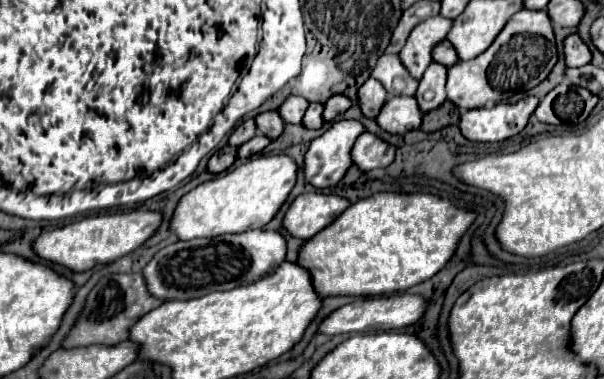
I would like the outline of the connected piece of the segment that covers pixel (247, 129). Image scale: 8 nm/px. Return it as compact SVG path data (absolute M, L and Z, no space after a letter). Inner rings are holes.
M249 118L249 120L243 120L243 122L233 130L233 134L229 136L227 144L229 144L229 146L239 146L239 144L243 144L243 142L251 140L255 134L257 134L255 122L253 122L251 118Z

